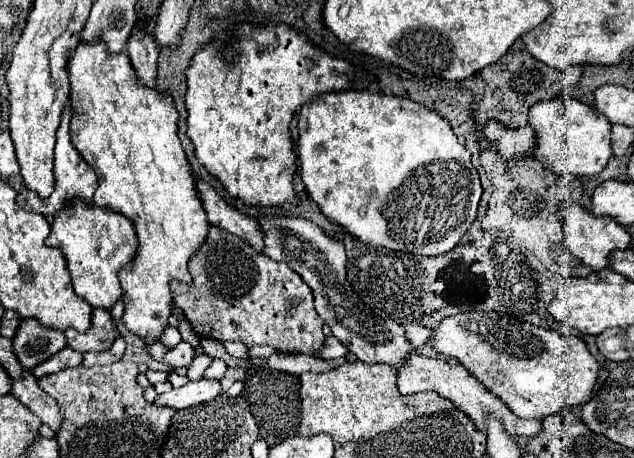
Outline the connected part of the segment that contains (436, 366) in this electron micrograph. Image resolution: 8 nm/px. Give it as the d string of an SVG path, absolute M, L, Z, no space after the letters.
M410 354L408 360L404 362L404 366L398 366L398 380L396 386L400 390L400 394L414 394L414 392L422 392L422 390L432 390L436 394L440 394L442 398L454 402L454 406L458 406L476 426L478 432L486 434L486 422L490 416L498 418L504 426L504 432L508 436L516 436L516 438L530 438L534 434L538 434L540 430L540 420L520 420L514 418L514 414L510 414L508 406L498 400L494 394L490 394L464 366L460 364L450 364L444 360L436 360L436 358L424 358L418 354Z

